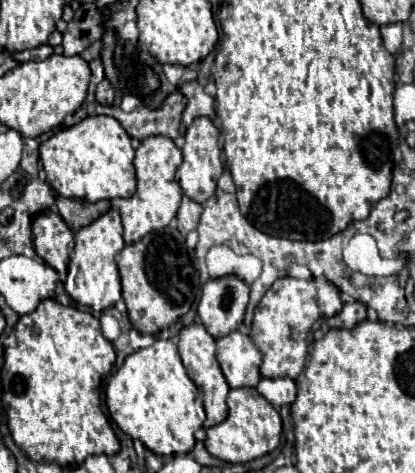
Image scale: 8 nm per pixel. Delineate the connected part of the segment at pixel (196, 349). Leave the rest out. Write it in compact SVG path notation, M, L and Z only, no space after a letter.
M191 324L191 326L183 328L179 334L179 354L187 368L189 378L195 382L195 386L199 388L199 392L203 396L203 406L207 412L207 420L205 420L203 428L211 428L213 424L219 424L221 420L225 420L225 416L227 416L225 398L229 394L229 384L215 358L215 338L205 330L203 324Z

